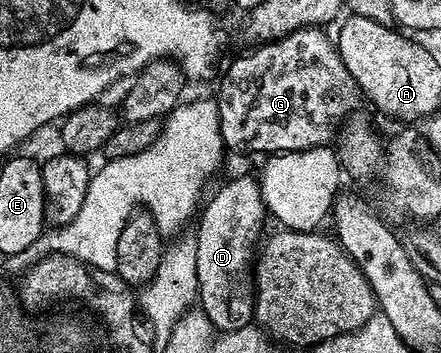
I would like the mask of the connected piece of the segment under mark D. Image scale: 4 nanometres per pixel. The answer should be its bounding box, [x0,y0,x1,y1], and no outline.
[195,175,266,331]

